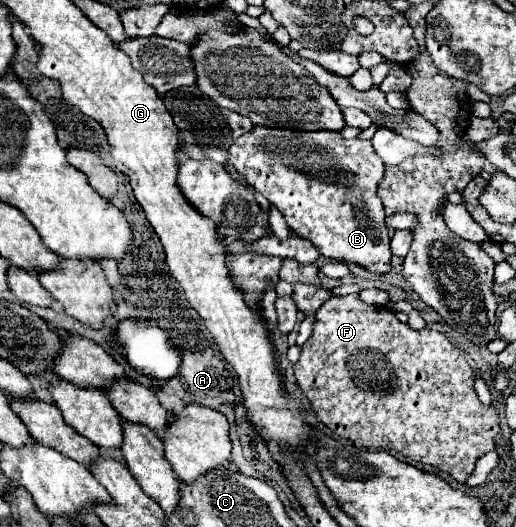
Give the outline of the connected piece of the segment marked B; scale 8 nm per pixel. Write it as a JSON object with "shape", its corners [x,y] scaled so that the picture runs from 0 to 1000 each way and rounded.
{"shape":[[[492,239],[442,281],[442,307],[461,323],[461,330],[477,338],[492,361],[500,361],[547,402],[562,436],[581,452],[612,463],[624,486],[643,493],[694,497],[733,520],[748,520],[756,512],[756,448],[744,417],[748,410],[740,406],[740,383],[729,368],[729,357],[744,338],[744,307],[729,292],[717,266],[671,266],[659,250],[640,247],[589,250]]]}

